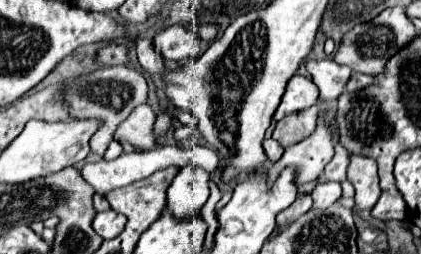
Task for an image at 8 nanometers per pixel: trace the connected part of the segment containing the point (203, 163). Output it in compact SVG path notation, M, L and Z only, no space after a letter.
M197 145L197 147L193 147L193 149L159 147L159 149L145 151L145 153L123 153L121 157L117 157L117 159L113 159L113 161L101 159L101 161L95 161L95 163L85 163L79 173L81 173L81 177L83 177L89 185L95 187L95 191L97 191L99 195L105 195L105 193L109 193L111 189L125 187L125 185L131 185L131 183L135 183L135 181L141 181L141 179L149 177L151 173L155 173L155 171L159 171L159 169L165 169L165 167L171 167L171 165L175 165L175 167L181 169L181 167L185 167L185 165L189 165L189 163L195 163L195 165L203 167L203 169L209 171L209 173L213 173L213 171L217 171L217 169L221 167L221 165L219 165L219 155L217 155L213 149L209 149L209 147L205 147L205 145Z

